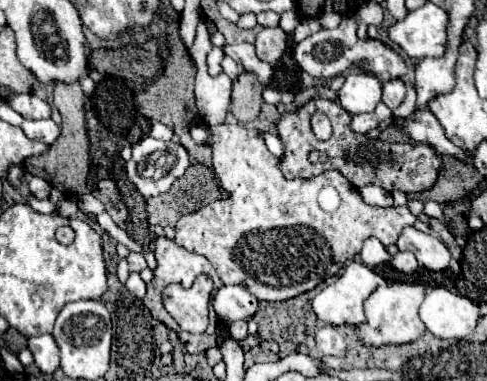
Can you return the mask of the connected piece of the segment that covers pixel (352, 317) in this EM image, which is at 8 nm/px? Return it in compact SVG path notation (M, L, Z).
M351 260L343 274L329 286L325 286L315 298L313 298L313 310L315 314L327 322L327 324L335 324L335 326L341 326L341 324L351 324L351 326L357 326L361 322L365 322L365 314L363 314L363 300L375 290L378 286L382 285L385 278L376 273L371 268L367 268L365 264L357 262L357 260Z

